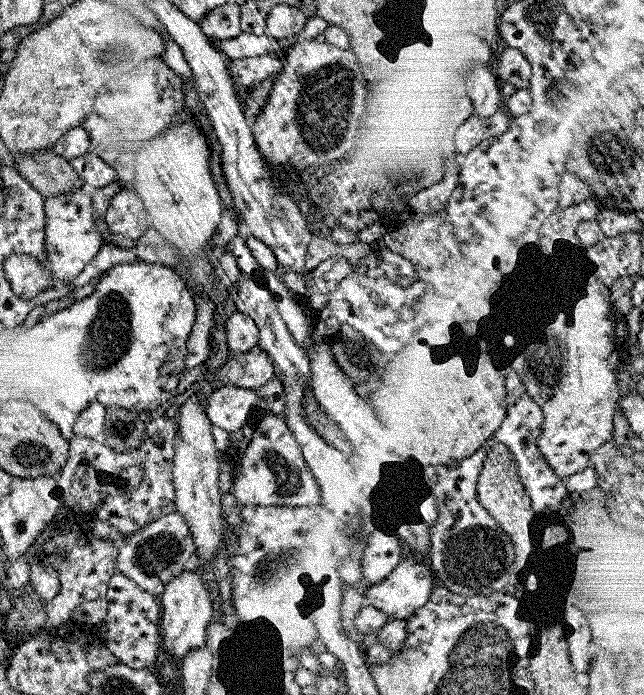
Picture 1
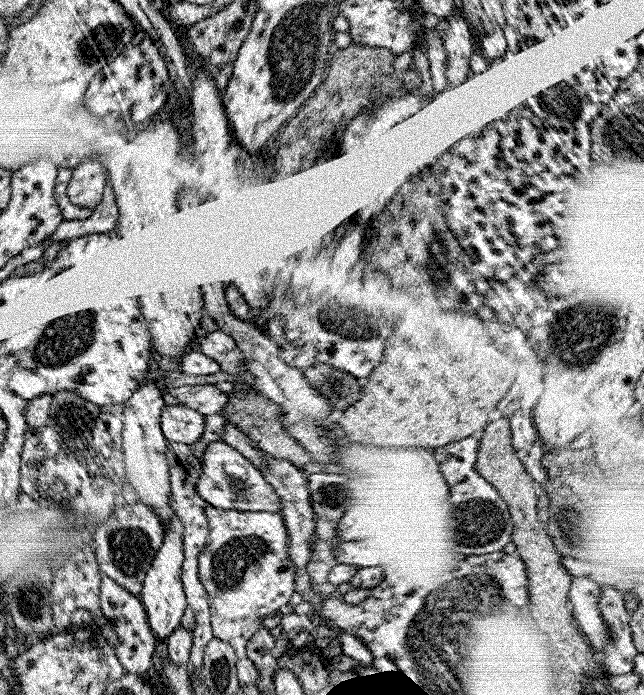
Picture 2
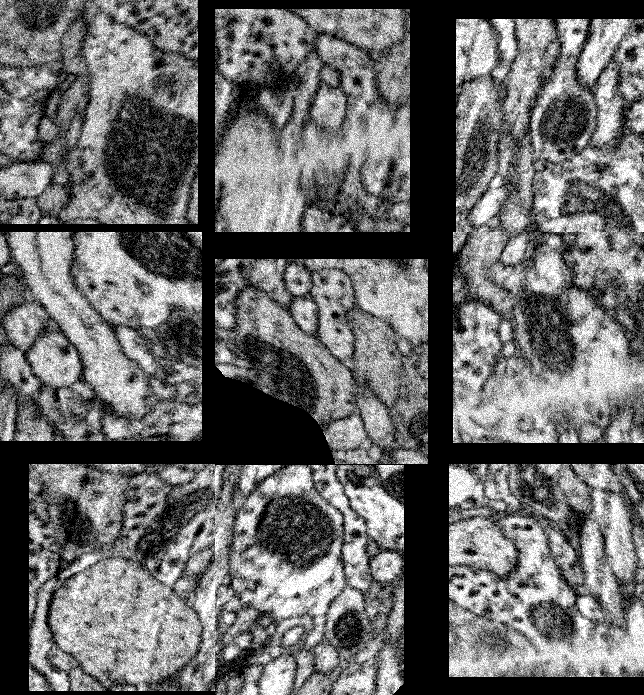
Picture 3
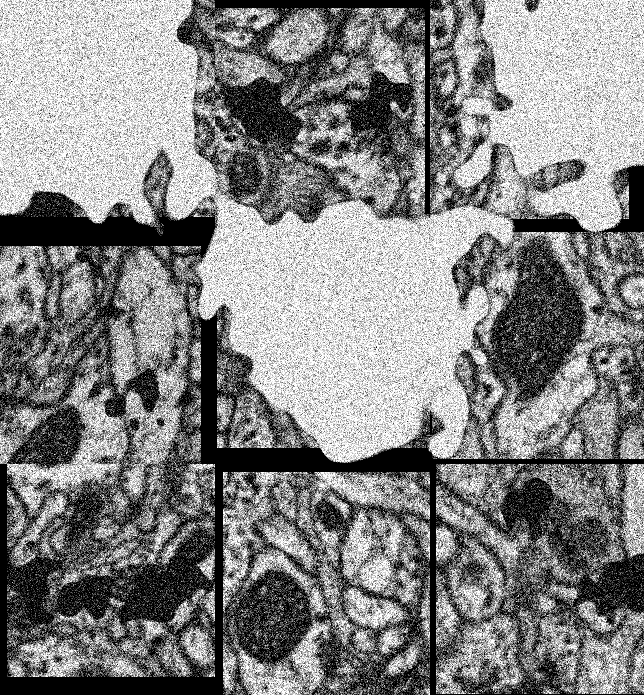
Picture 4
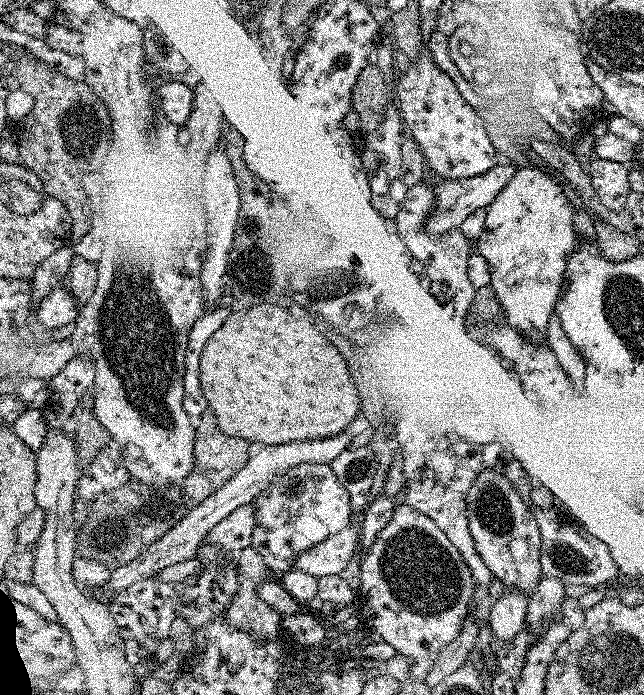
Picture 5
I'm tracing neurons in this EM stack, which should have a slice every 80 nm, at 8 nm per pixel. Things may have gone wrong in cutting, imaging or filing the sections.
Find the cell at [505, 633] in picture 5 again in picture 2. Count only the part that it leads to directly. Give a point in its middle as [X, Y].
[179, 645]

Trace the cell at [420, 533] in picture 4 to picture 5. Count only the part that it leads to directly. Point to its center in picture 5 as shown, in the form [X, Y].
[235, 533]

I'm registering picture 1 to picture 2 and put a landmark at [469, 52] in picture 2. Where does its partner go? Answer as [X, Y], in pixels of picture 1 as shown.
[493, 116]

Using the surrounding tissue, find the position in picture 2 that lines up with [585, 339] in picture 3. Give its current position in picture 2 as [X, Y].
[257, 89]

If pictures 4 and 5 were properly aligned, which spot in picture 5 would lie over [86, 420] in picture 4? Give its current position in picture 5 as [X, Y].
[590, 278]

